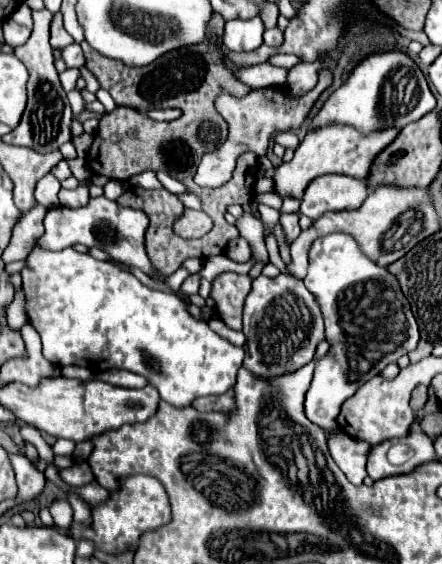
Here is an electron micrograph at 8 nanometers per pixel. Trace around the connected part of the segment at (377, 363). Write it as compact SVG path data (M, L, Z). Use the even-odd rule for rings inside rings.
M330 233L312 243L306 289L320 305L326 341L330 343L326 357L316 359L314 379L304 403L306 417L324 431L332 431L338 427L336 415L342 403L366 381L380 375L388 363L396 363L402 355L414 351L420 331L398 279L386 267L372 263L348 233Z

